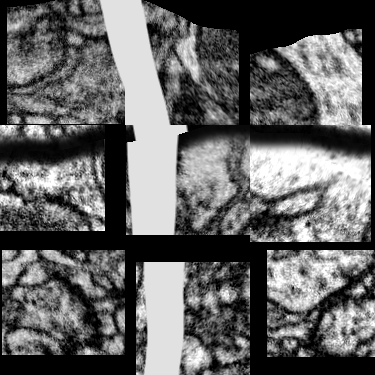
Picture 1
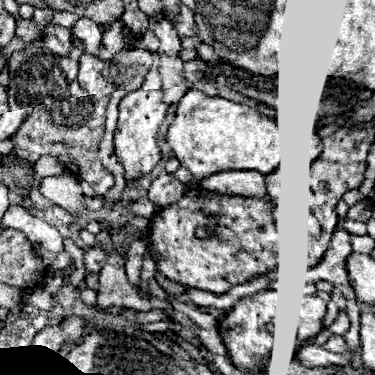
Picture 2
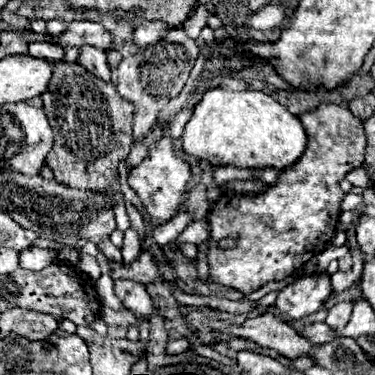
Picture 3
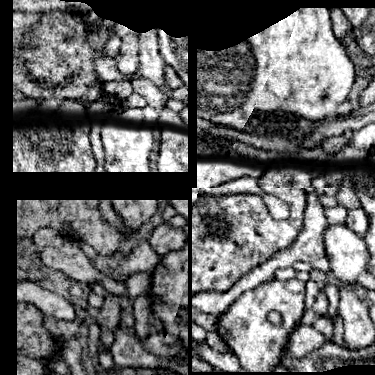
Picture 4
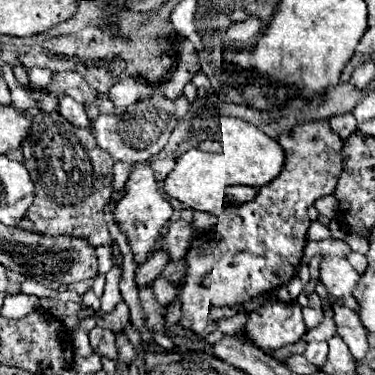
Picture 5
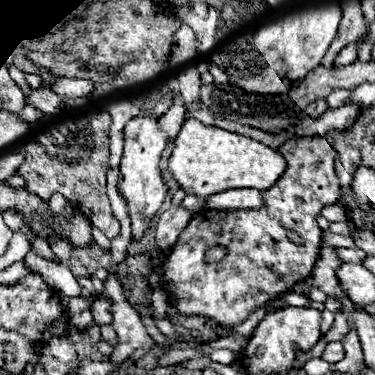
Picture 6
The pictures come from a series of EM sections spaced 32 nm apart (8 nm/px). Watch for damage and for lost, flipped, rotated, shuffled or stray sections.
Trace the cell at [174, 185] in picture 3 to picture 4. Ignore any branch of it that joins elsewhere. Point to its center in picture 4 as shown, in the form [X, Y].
[127, 138]

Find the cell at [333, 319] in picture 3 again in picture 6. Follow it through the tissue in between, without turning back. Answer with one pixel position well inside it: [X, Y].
[334, 352]

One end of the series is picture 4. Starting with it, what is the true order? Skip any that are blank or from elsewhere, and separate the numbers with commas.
4, 2, 6, 1, 5, 3

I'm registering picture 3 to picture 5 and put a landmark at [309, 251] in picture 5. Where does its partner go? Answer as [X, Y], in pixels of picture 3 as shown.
[346, 219]

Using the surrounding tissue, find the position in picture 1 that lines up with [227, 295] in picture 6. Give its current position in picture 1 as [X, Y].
[294, 286]

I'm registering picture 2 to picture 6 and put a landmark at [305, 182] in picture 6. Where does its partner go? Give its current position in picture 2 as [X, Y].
[334, 168]

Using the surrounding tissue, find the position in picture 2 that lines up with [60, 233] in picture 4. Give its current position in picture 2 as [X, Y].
[60, 162]

